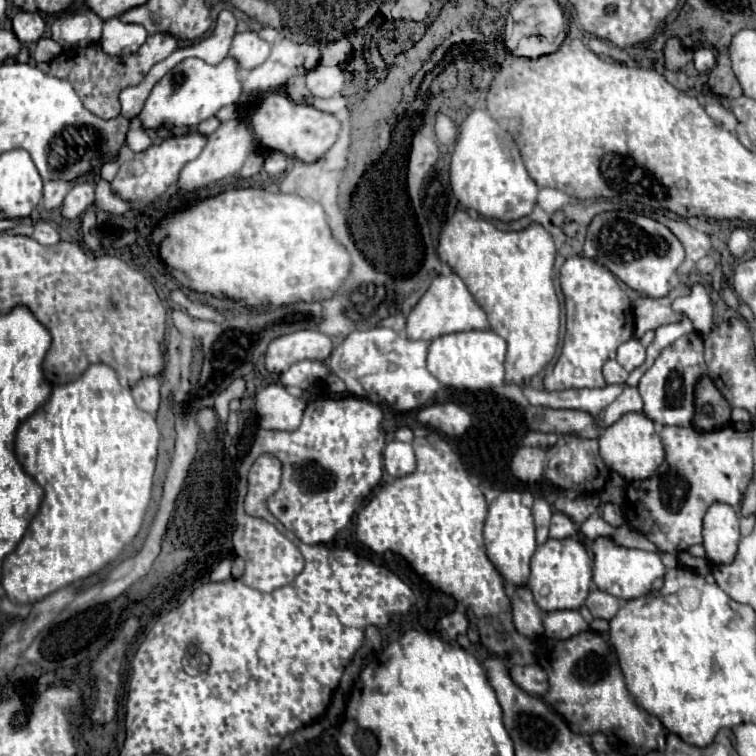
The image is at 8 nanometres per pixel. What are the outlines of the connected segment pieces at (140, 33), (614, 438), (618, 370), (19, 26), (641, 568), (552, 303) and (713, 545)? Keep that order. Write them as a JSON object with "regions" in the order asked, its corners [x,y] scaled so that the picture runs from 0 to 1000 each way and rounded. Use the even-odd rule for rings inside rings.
{"regions":[[[[144,25],[136,30],[136,46],[134,46],[134,62],[144,73],[168,73],[179,70],[194,52],[194,41],[187,33],[163,30],[160,25]]],[[[829,546],[792,578],[792,602],[798,604],[800,615],[813,620],[827,636],[853,636],[861,634],[880,610],[880,591],[864,557],[845,546]]],[[[803,478],[798,483],[798,499],[803,507],[827,507],[832,493],[816,478]]],[[[25,15],[15,30],[17,30],[17,44],[28,57],[46,57],[60,46],[60,28],[52,17]]],[[[808,710],[784,713],[782,731],[784,731],[784,771],[790,774],[790,779],[824,795],[856,787],[864,776],[864,769],[880,761],[880,750],[869,731],[821,724]]],[[[604,276],[594,292],[586,298],[581,311],[578,335],[583,345],[599,353],[599,358],[615,372],[628,398],[642,409],[649,435],[671,451],[671,507],[689,509],[692,501],[713,493],[734,470],[739,454],[739,398],[731,377],[731,348],[734,348],[734,324],[731,313],[718,298],[702,295],[689,306],[663,306],[639,287],[626,290],[615,276]]],[[[943,665],[930,687],[930,724],[946,747],[964,747],[975,734],[978,684],[967,668]]]]}

